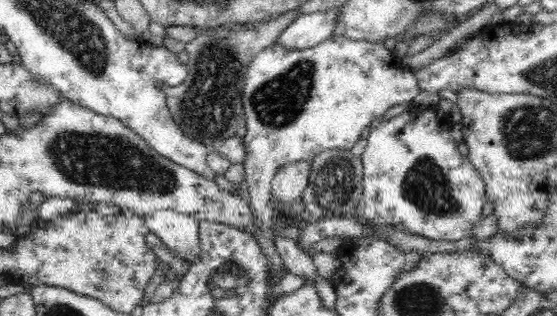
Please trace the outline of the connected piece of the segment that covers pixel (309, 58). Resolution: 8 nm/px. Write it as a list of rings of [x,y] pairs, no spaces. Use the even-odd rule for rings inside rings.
[[[333,37],[309,49],[292,50],[276,42],[256,55],[246,70],[242,93],[243,124],[247,128],[243,137],[246,144],[243,166],[249,184],[249,204],[254,210],[255,237],[262,250],[275,251],[272,227],[279,211],[271,184],[278,169],[287,163],[313,161],[319,153],[328,150],[352,149],[375,117],[381,118],[394,105],[412,102],[420,90],[413,71],[404,68],[402,57],[388,51],[382,42]]]

